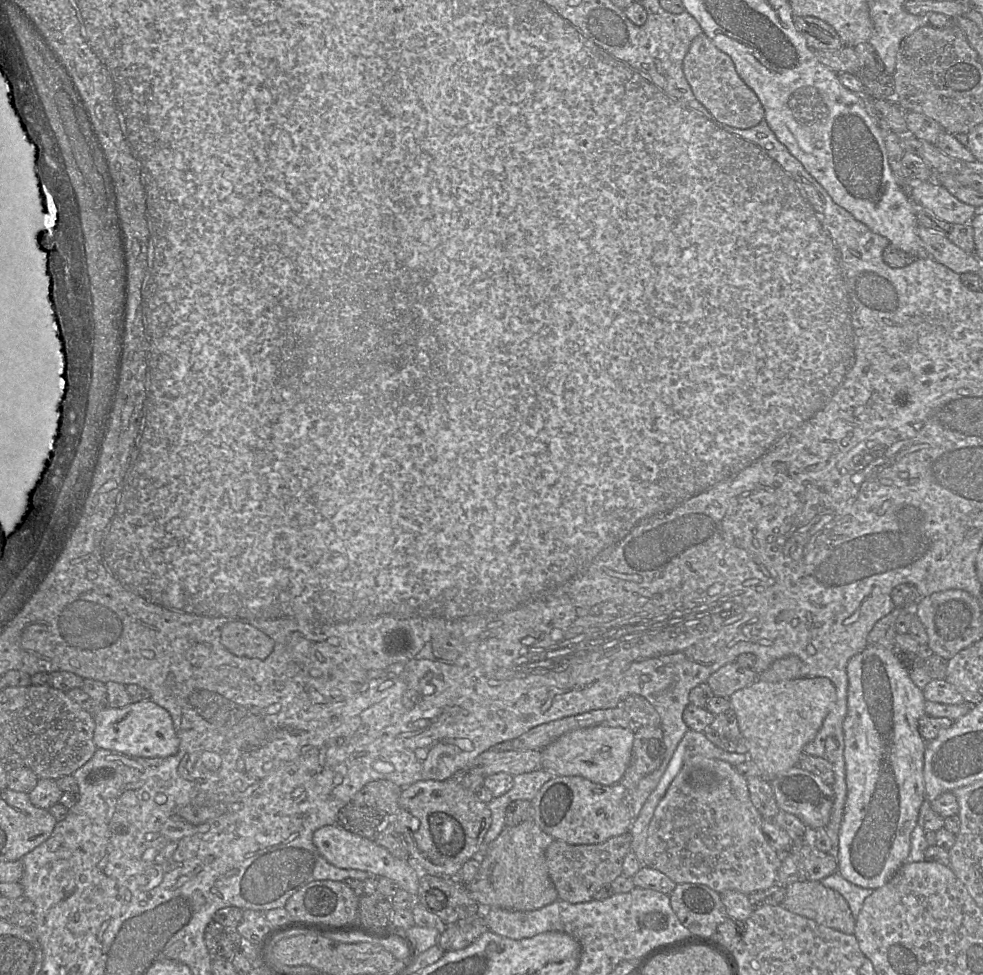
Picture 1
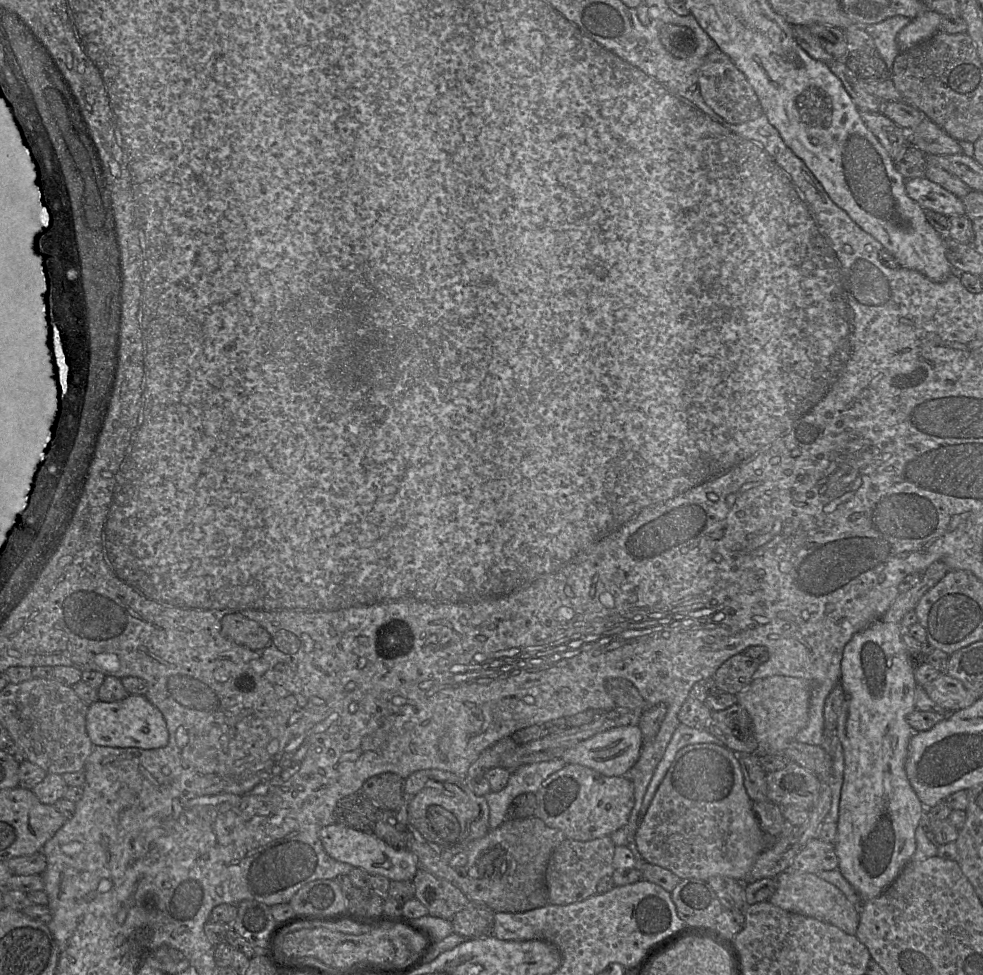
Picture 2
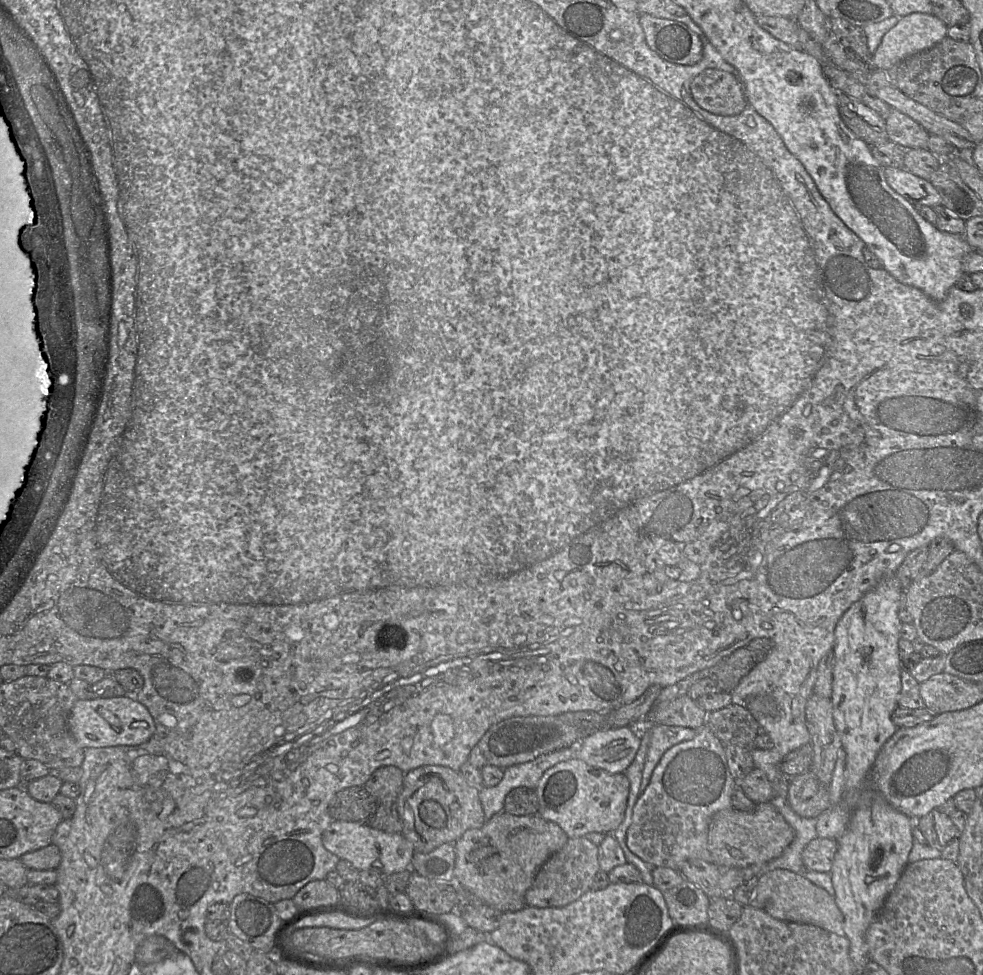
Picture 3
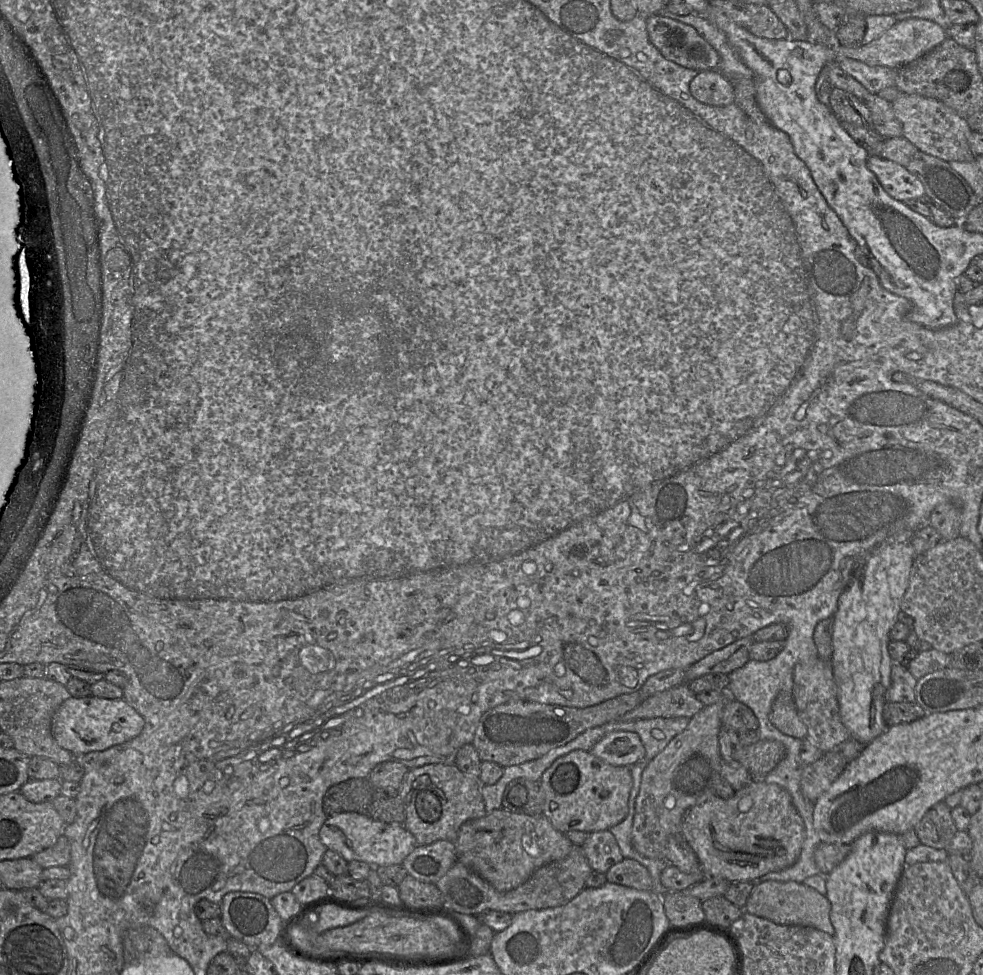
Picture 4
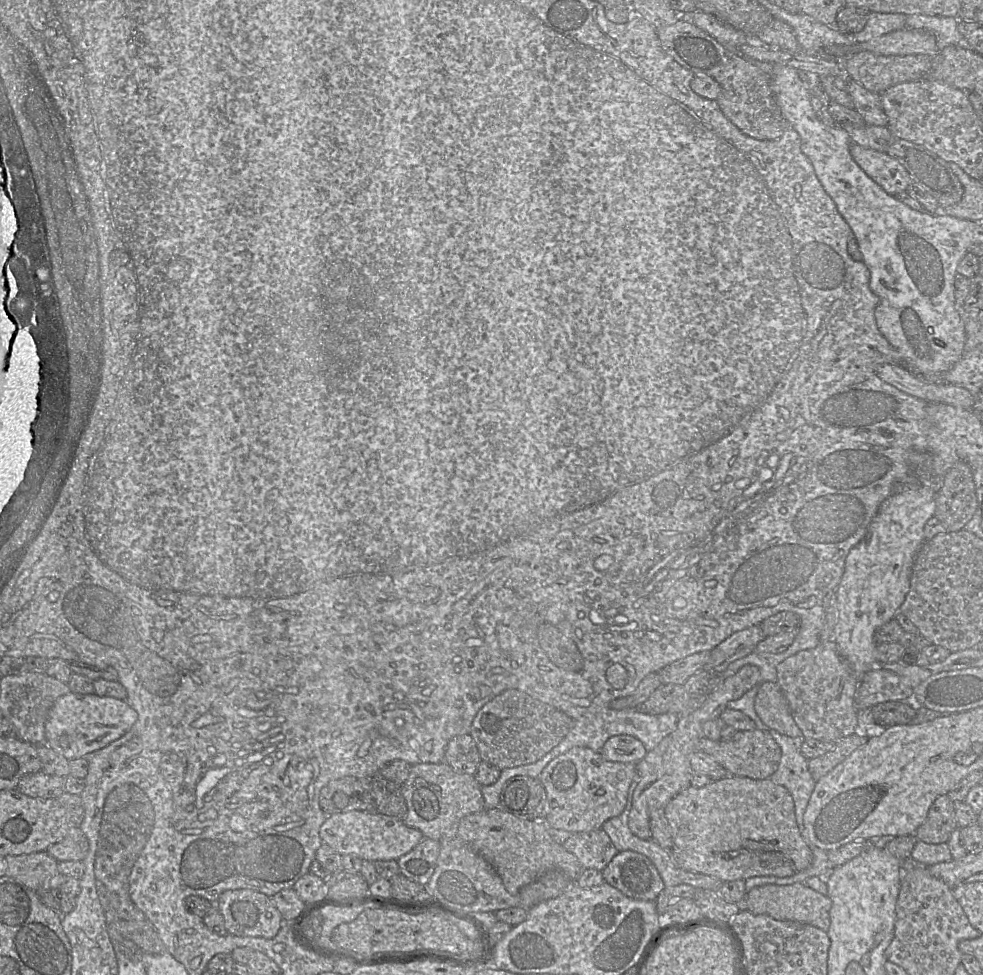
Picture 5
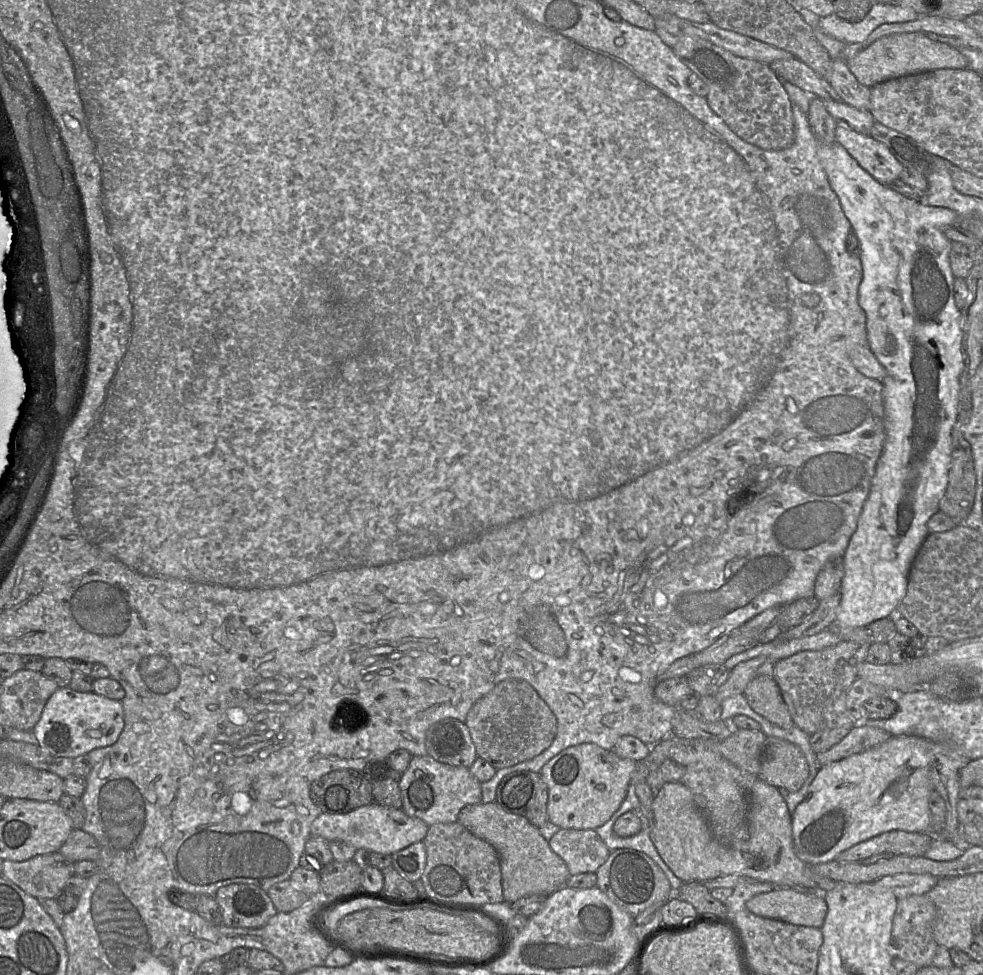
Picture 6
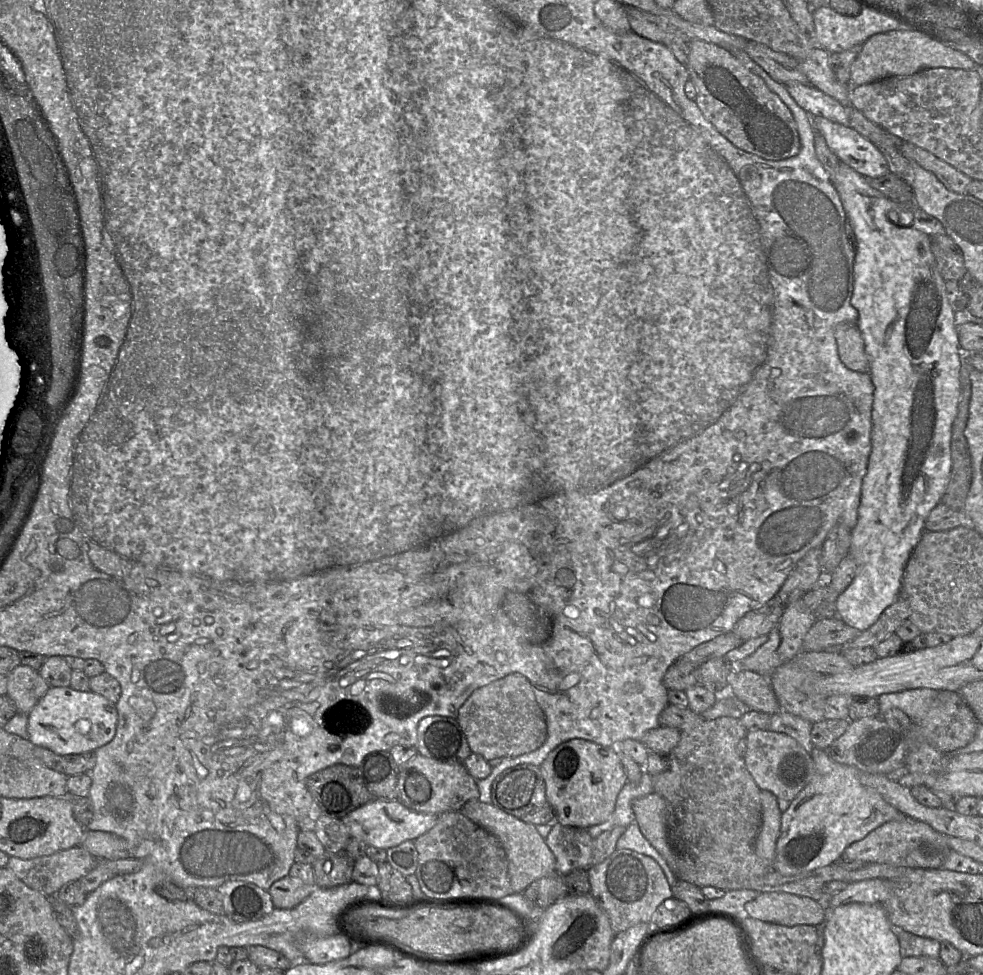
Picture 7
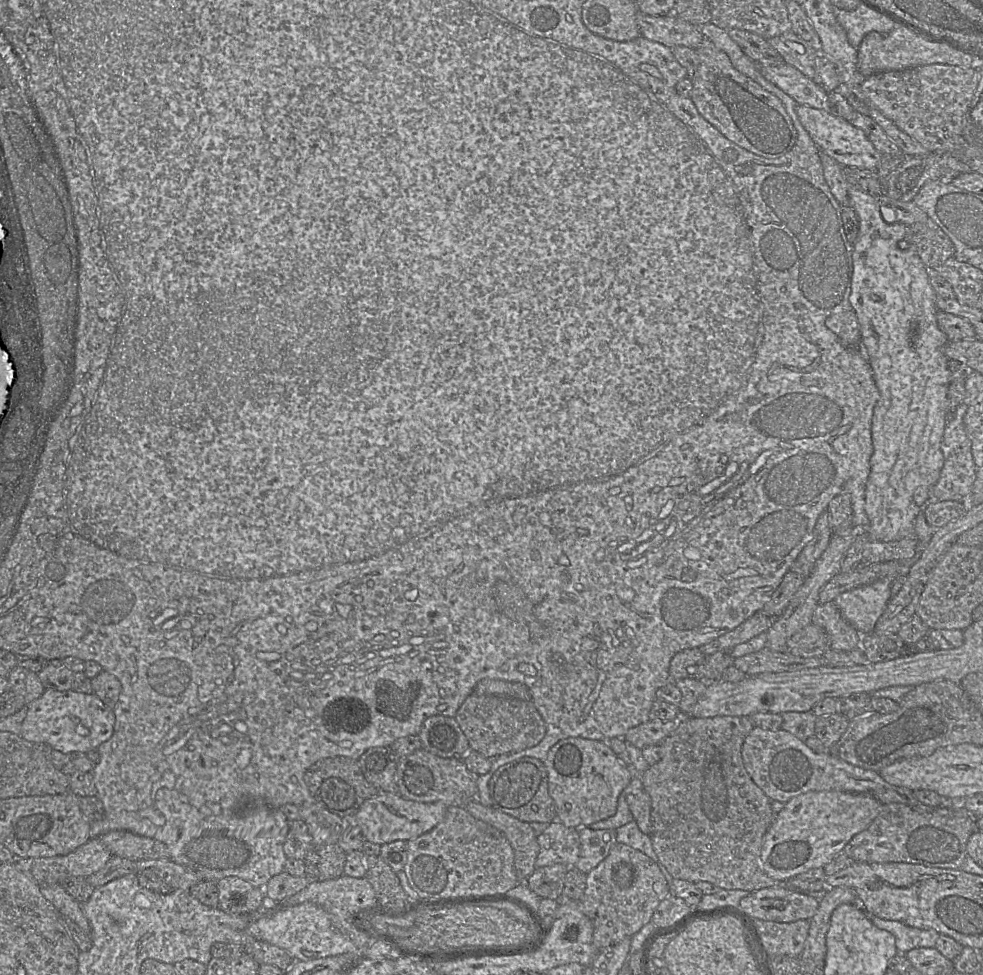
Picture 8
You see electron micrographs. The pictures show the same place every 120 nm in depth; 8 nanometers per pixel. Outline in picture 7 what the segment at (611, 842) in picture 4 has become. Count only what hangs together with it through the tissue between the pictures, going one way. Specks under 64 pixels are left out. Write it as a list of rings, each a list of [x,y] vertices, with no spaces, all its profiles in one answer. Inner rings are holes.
[[[555,823],[545,840],[556,858],[556,871],[561,875],[593,866],[594,838],[588,829]]]

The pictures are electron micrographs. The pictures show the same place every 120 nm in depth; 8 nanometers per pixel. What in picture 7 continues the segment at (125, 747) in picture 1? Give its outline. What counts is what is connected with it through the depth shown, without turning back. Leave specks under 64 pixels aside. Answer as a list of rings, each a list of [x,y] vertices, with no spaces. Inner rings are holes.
[[[50,687],[28,716],[28,741],[57,755],[82,755],[109,743],[115,736],[116,704],[104,696],[68,687]]]

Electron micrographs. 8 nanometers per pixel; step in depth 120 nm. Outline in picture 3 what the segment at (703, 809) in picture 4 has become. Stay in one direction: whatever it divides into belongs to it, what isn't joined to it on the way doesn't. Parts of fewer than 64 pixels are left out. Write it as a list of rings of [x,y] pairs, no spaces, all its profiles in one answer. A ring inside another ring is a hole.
[[[771,802],[756,805],[752,811],[741,811],[729,808],[716,813],[709,825],[708,849],[712,855],[712,863],[721,869],[747,867],[755,864],[764,864],[780,857],[795,837],[794,830],[786,822]]]

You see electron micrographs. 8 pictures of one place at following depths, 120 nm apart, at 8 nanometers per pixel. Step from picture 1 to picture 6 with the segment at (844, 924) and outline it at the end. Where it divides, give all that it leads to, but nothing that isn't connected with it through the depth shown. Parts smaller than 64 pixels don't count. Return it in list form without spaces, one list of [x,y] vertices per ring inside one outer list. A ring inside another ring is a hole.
[[[780,888],[759,893],[749,899],[746,909],[755,915],[794,925],[822,927],[828,904],[822,895],[807,893],[811,888]]]

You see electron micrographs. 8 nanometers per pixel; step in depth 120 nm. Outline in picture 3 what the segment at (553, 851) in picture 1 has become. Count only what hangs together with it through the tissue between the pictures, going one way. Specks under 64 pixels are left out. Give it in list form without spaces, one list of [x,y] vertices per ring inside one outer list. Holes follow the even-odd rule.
[[[586,837],[569,838],[563,848],[553,854],[536,873],[525,894],[526,906],[563,907],[591,890],[594,877],[600,871],[598,852],[599,846]]]

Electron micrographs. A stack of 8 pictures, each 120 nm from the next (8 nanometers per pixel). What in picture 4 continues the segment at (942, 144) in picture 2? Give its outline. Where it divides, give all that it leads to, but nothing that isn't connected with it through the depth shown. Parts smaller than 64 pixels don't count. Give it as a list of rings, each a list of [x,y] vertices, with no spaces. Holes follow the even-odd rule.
[[[874,94],[863,102],[871,114],[872,129],[883,138],[902,137],[902,125],[895,117],[892,104]]]

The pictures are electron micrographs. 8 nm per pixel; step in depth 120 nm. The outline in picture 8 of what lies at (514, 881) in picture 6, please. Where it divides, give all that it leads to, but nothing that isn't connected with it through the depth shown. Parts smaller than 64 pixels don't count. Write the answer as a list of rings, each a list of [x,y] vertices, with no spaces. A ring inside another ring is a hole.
[[[471,800],[463,806],[475,818],[501,831],[509,840],[515,854],[515,870],[520,882],[536,869],[540,851],[538,838],[530,823],[521,821],[509,814],[486,807],[478,800]]]

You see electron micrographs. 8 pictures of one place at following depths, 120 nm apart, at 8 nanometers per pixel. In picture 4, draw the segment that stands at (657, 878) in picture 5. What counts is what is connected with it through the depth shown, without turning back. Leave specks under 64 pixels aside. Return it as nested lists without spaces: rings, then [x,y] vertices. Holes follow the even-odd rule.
[[[631,858],[611,866],[605,873],[607,881],[640,891],[652,891],[653,881],[646,867]]]

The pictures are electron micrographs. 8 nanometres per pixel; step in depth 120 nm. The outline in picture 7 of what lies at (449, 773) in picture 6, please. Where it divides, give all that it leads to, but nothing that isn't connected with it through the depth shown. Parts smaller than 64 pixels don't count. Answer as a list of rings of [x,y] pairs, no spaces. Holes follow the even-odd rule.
[[[417,753],[400,767],[397,800],[420,813],[440,815],[460,811],[468,801],[479,799],[477,782],[463,764],[446,763]]]

